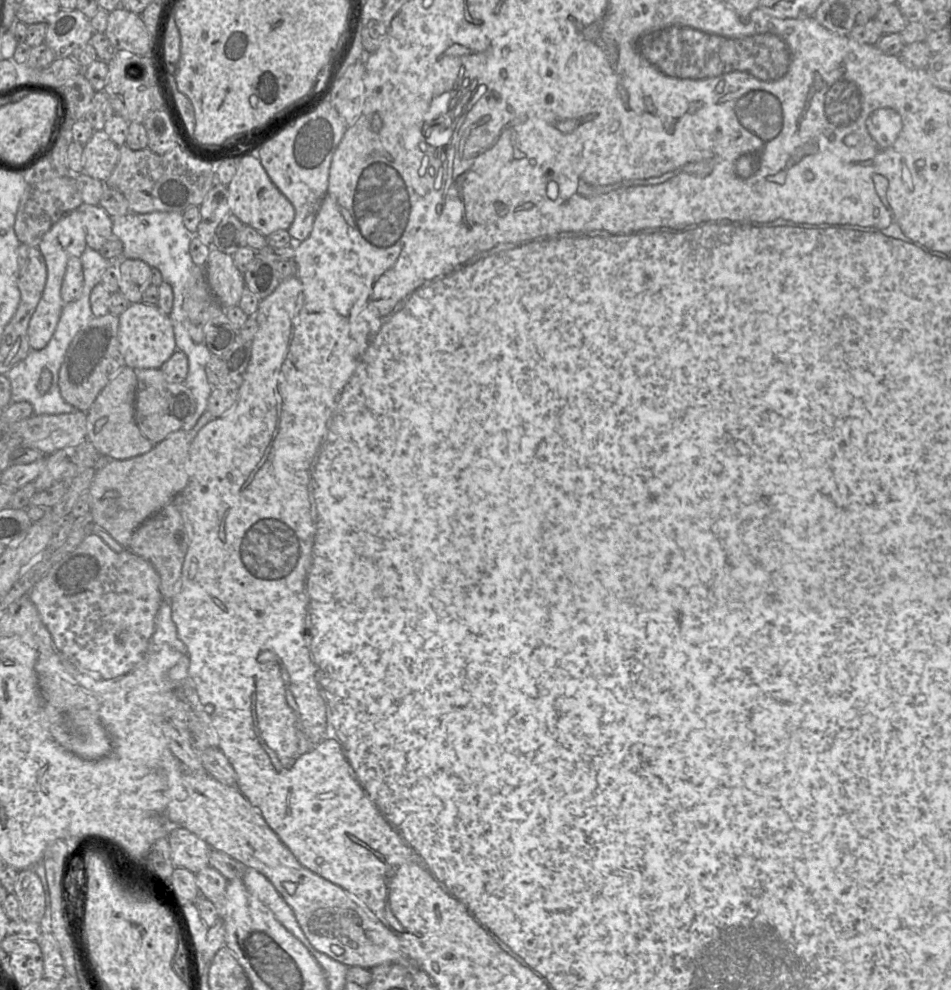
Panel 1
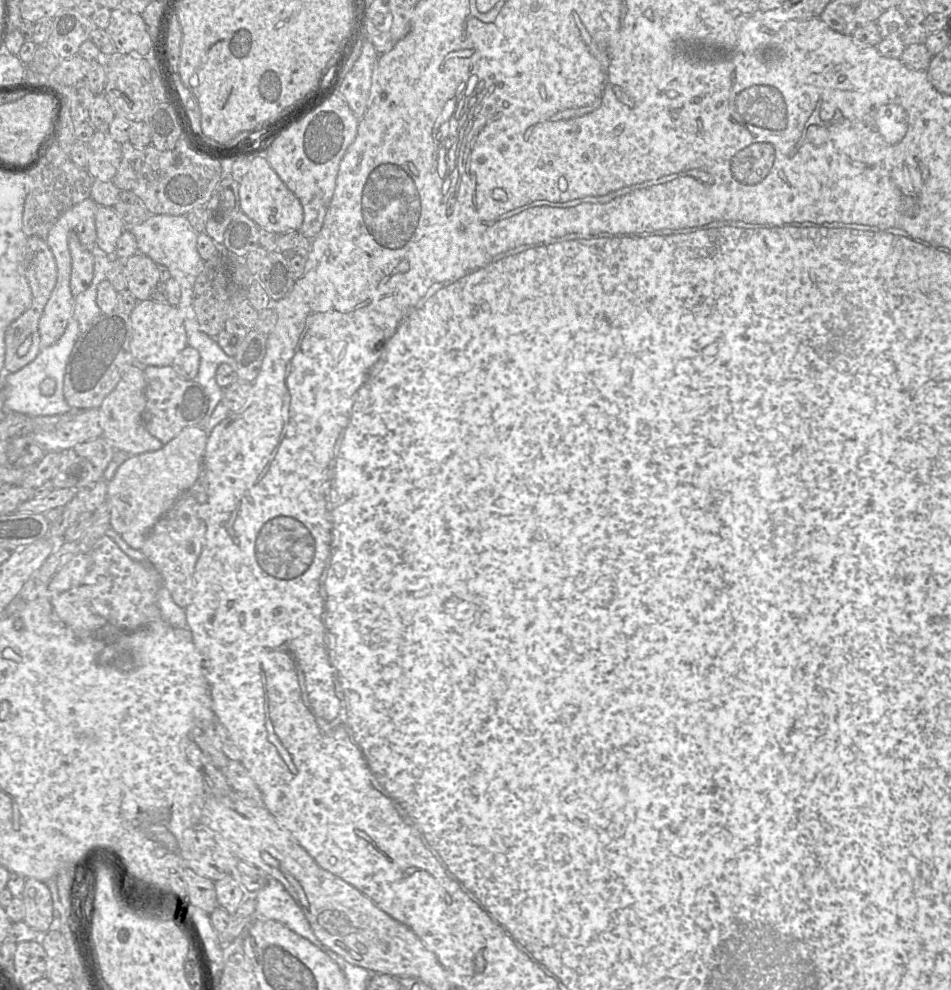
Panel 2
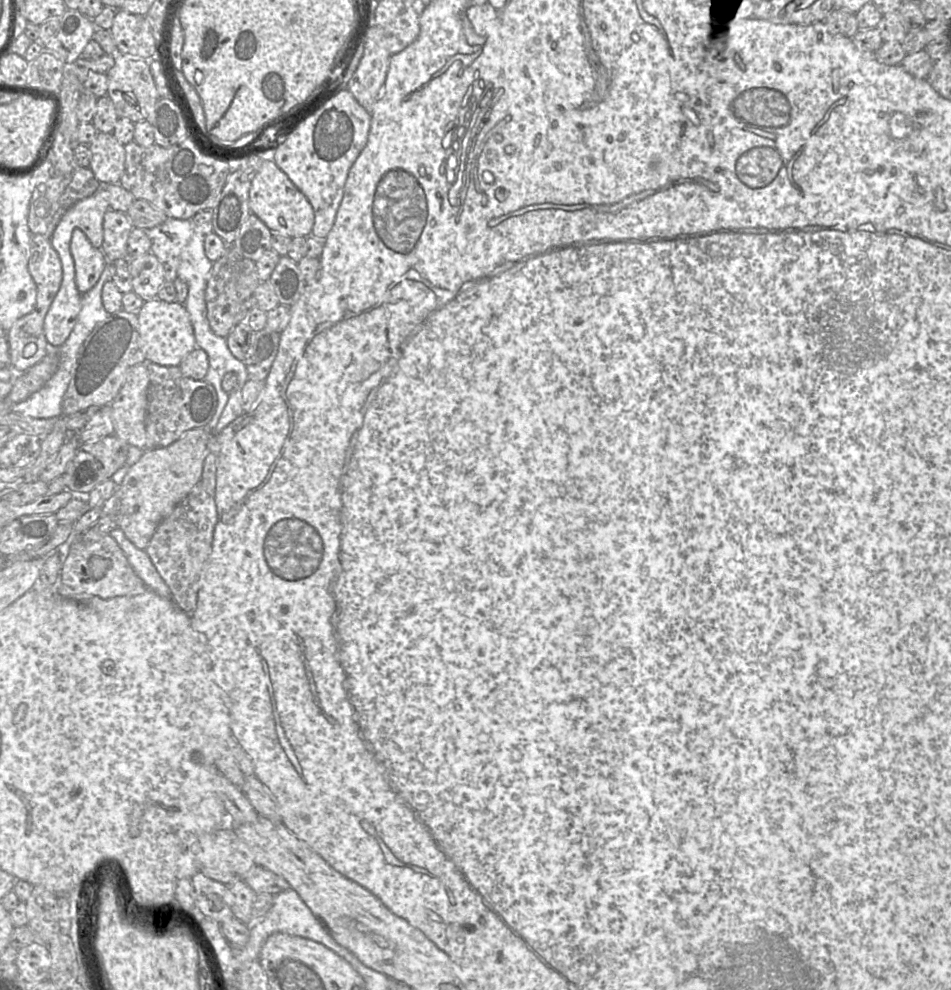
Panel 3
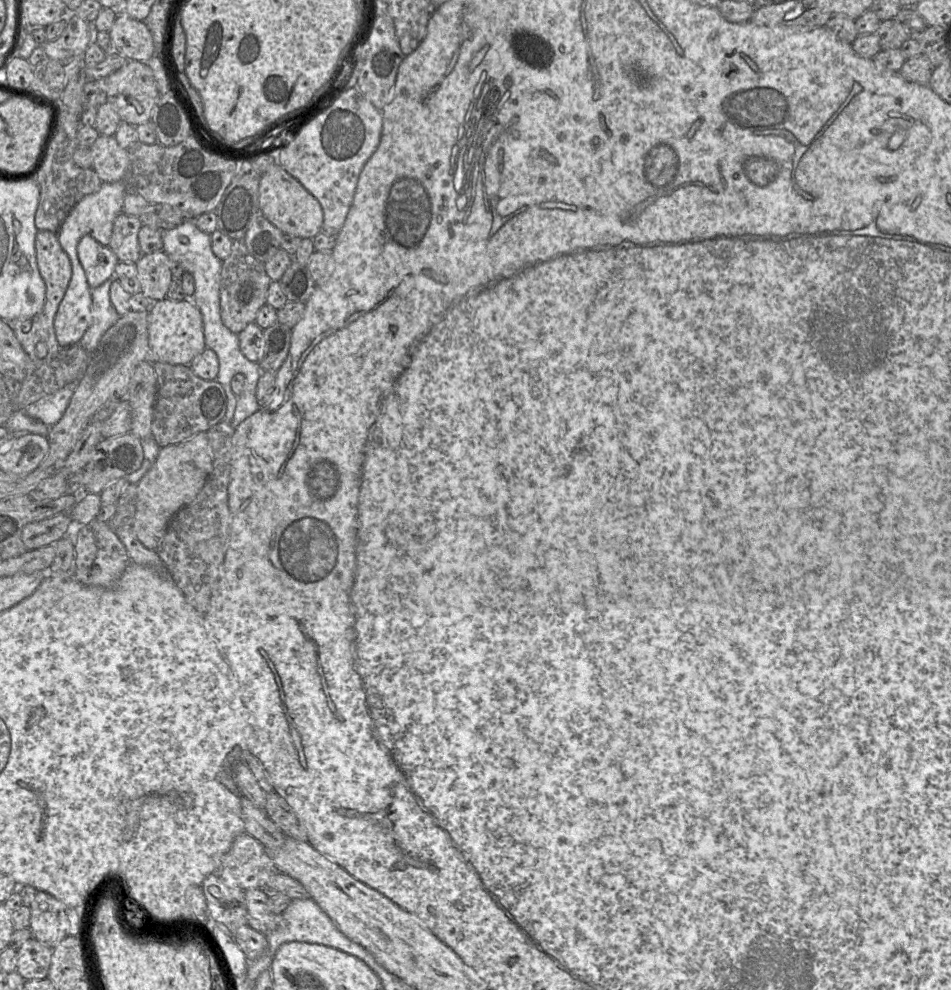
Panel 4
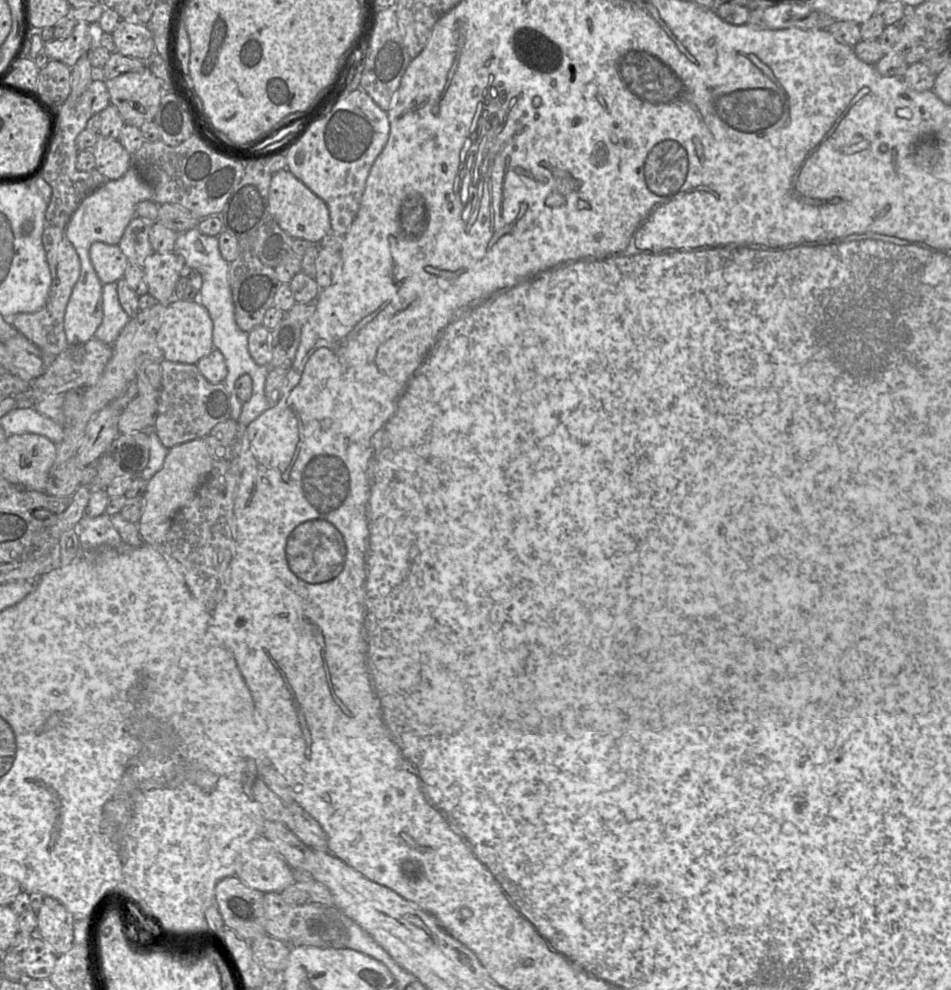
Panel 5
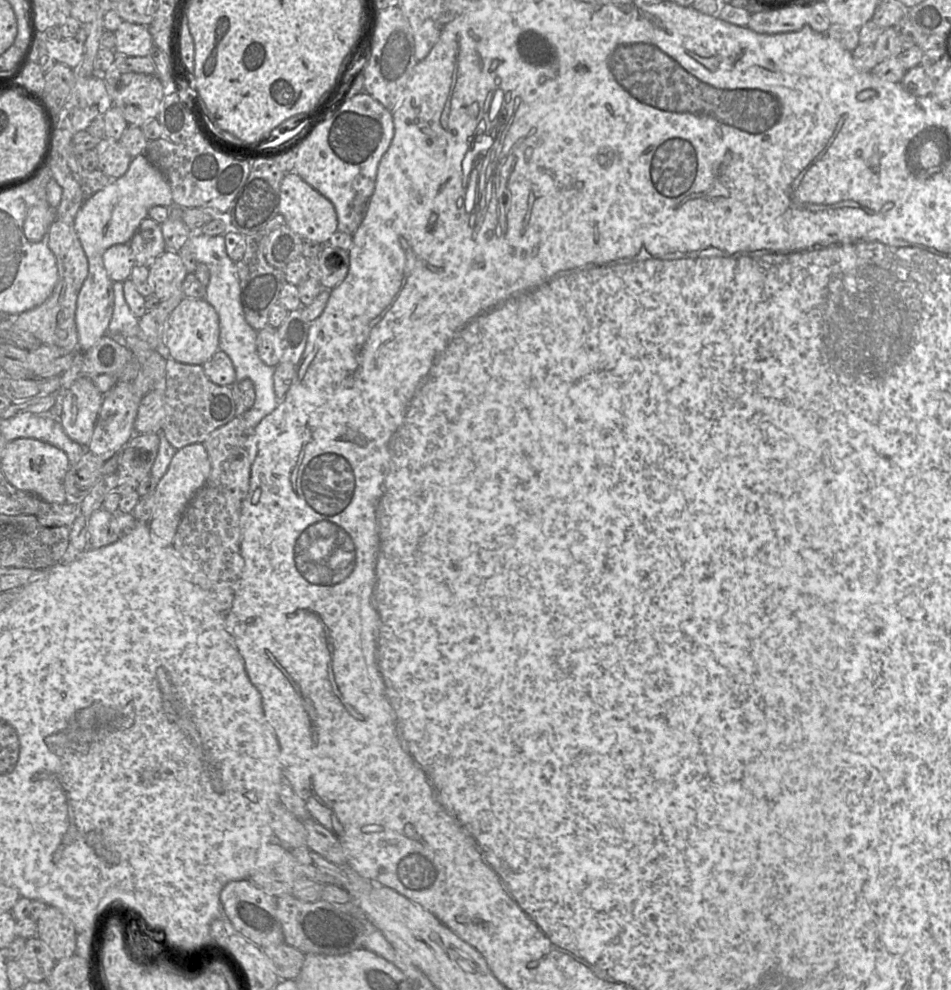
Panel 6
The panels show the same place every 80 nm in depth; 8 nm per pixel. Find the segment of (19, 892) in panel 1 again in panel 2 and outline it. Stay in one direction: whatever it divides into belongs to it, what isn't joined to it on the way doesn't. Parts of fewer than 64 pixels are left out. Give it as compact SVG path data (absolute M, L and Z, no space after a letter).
M26 878L21 898L25 908L23 921L40 932L47 932L53 920L53 902L46 883Z

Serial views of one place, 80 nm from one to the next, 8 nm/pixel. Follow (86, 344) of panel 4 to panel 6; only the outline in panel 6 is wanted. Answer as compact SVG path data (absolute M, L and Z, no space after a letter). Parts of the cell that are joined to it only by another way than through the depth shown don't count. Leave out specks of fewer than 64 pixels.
M114 282L114 309L107 334L119 341L130 336L141 336L139 318L131 311L124 297L123 282Z

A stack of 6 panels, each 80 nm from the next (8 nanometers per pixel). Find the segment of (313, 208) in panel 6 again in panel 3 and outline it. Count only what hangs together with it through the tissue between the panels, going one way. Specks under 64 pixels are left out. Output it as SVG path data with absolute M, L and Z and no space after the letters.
M264 160L254 175L249 190L249 207L271 232L289 237L309 236L312 233L315 220L312 205L273 160Z

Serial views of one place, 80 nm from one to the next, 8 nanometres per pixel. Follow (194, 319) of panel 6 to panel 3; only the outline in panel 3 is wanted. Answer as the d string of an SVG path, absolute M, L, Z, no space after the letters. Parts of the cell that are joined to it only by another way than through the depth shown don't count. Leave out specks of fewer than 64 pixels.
M159 299L145 301L137 315L140 326L140 348L146 362L162 366L179 366L182 360L197 347L190 315L183 303Z

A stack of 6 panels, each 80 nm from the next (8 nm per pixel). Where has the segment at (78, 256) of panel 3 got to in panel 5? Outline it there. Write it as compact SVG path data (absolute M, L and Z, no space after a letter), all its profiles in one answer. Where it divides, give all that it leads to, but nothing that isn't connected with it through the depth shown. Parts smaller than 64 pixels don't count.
M94 242L90 246L89 257L103 285L116 283L123 278L129 264L118 245L108 245L102 242Z

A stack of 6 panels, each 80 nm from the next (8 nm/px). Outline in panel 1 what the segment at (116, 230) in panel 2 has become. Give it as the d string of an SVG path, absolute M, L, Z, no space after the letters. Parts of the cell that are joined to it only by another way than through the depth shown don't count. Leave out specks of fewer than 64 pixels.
M81 204L78 210L83 214L87 246L99 251L113 235L112 218L99 205Z

